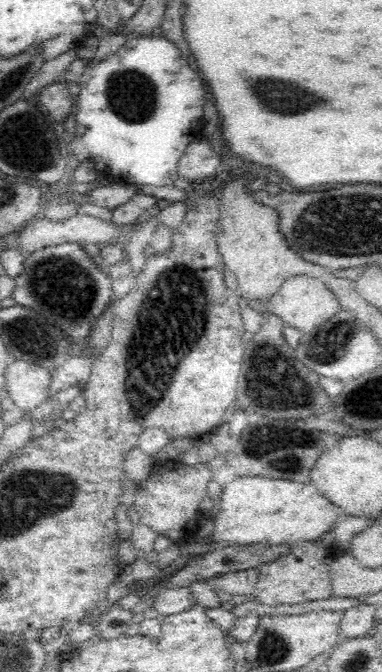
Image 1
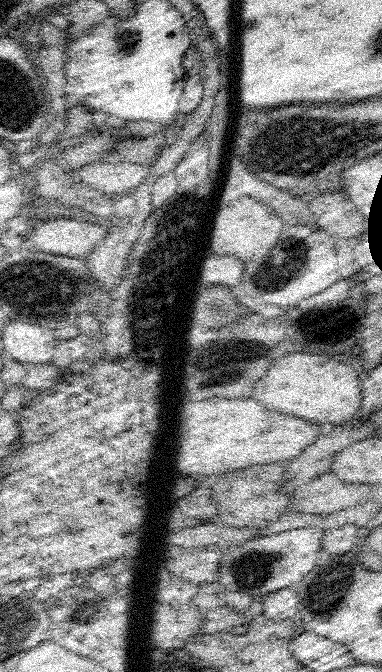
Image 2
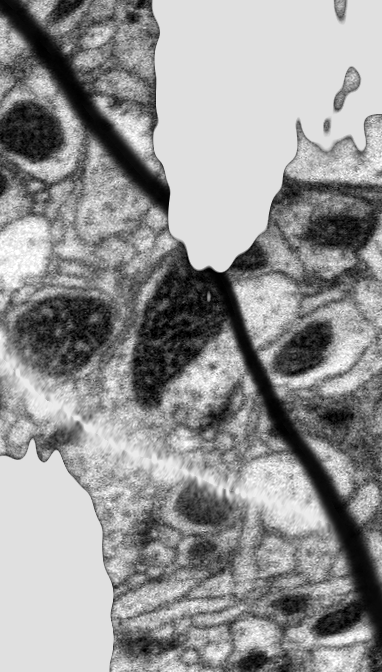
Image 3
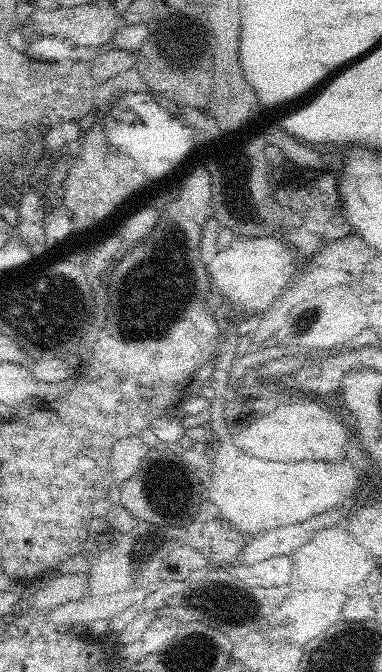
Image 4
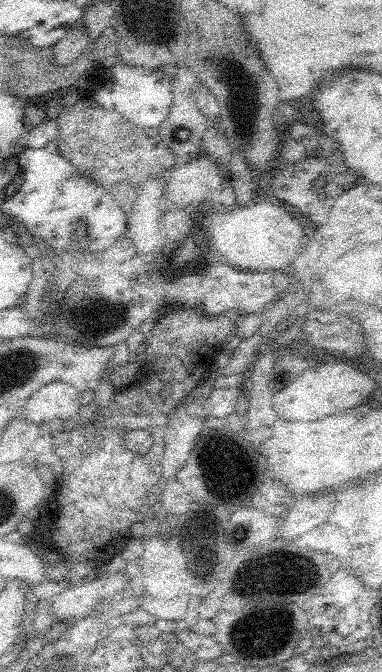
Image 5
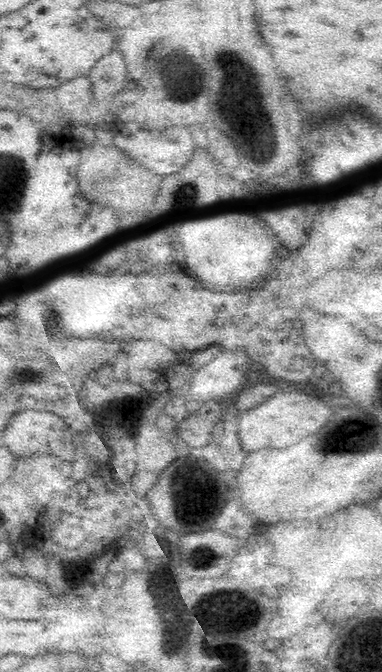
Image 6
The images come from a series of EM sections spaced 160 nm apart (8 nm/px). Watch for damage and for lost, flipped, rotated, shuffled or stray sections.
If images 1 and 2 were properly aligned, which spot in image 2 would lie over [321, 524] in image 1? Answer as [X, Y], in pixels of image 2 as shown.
[282, 447]

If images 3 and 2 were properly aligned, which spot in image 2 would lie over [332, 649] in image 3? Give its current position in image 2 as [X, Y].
[271, 589]

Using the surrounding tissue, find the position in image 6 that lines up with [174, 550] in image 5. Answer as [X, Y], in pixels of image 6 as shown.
[146, 594]

